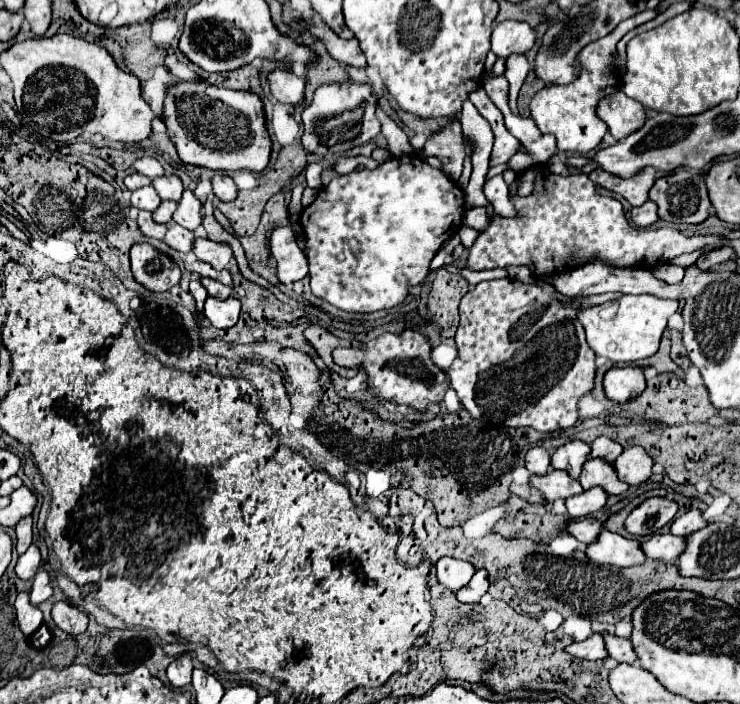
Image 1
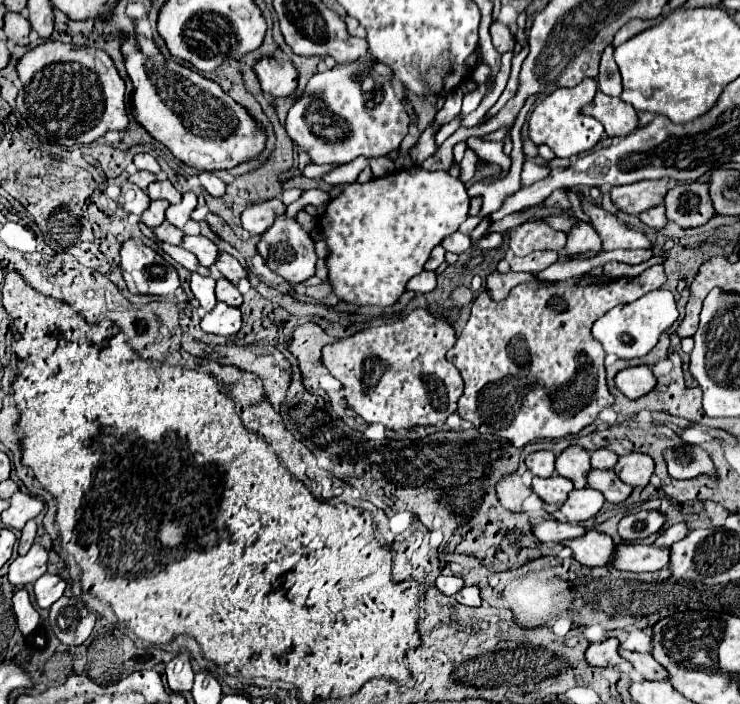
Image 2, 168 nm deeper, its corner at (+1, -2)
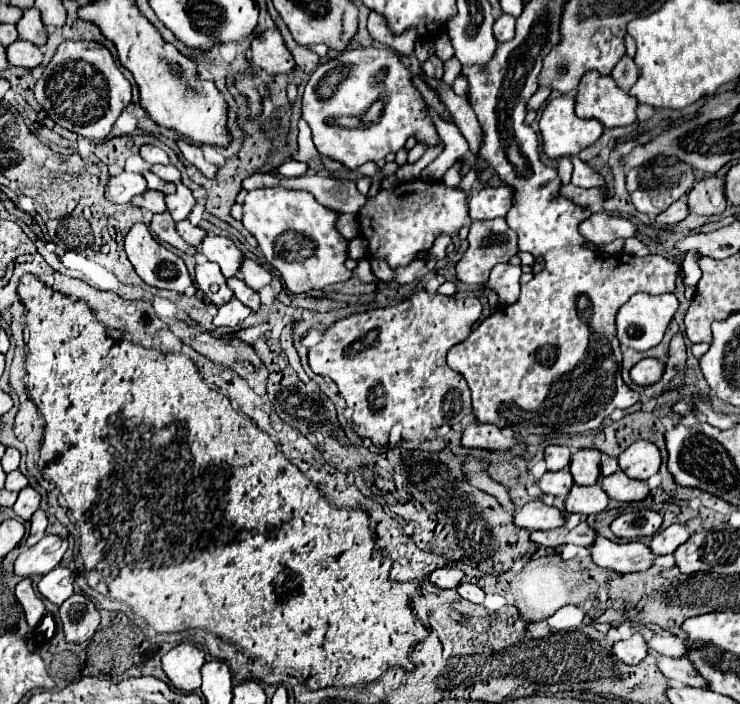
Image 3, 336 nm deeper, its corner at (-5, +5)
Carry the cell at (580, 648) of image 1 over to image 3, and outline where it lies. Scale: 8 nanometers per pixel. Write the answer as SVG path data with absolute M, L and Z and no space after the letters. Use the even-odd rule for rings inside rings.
M635 633L631 639L615 643L613 655L619 661L627 663L627 665L637 665L637 663L641 663L647 657L647 649L649 647L647 647L647 641L643 639L643 635L641 633Z

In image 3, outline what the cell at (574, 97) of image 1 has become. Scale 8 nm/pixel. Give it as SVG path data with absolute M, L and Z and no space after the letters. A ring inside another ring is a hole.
M561 95L551 99L541 115L539 129L543 135L543 149L551 159L561 155L577 155L581 149L595 143L603 133L603 125L599 121L579 119L573 105L573 97Z

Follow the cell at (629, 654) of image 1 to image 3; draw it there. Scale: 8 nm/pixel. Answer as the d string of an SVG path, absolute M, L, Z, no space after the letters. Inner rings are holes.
M657 655L657 665L661 673L679 685L689 685L689 687L707 687L707 681L699 675L699 671L691 665L689 659L671 659Z

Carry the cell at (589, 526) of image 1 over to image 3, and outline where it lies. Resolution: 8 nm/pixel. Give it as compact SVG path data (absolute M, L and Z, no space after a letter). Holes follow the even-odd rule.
M533 499L533 501L527 501L519 511L515 511L513 523L525 529L547 531L547 529L561 527L565 523L565 517L557 507L549 507L541 499Z

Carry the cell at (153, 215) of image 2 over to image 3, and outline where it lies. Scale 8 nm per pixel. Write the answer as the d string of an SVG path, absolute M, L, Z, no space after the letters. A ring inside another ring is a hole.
M143 191L139 195L135 195L131 199L133 205L139 205L139 207L145 207L149 209L151 213L161 213L161 211L167 211L165 207L165 195L163 193L157 193L157 191Z

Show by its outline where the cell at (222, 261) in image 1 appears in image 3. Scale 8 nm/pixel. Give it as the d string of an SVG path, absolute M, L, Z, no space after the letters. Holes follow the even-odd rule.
M251 259L245 261L245 267L241 267L241 273L243 273L243 281L255 291L269 285L271 279L273 279L273 275L267 269L263 269L259 263L255 263Z

